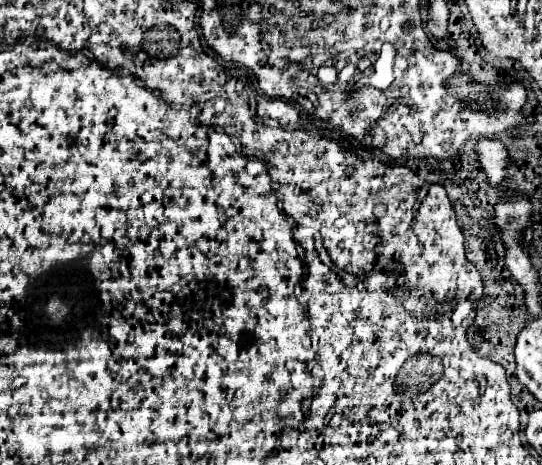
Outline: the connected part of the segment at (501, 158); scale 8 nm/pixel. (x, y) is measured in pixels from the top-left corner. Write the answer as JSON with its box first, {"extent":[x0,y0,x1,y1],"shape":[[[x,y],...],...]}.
{"extent":[474,137,510,187],"shape":[[[482,137],[476,141],[474,151],[478,155],[480,169],[484,171],[486,179],[492,187],[498,187],[500,183],[504,183],[508,179],[506,167],[510,165],[510,153],[502,141],[492,141],[492,139]]]}

